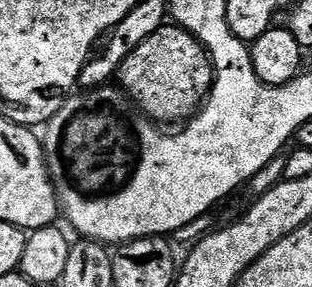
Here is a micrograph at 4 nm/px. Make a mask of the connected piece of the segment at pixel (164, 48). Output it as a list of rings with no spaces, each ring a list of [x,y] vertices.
[[[165,23],[124,59],[119,79],[121,88],[141,114],[160,125],[182,123],[192,119],[209,96],[214,65],[206,48],[190,31]]]

